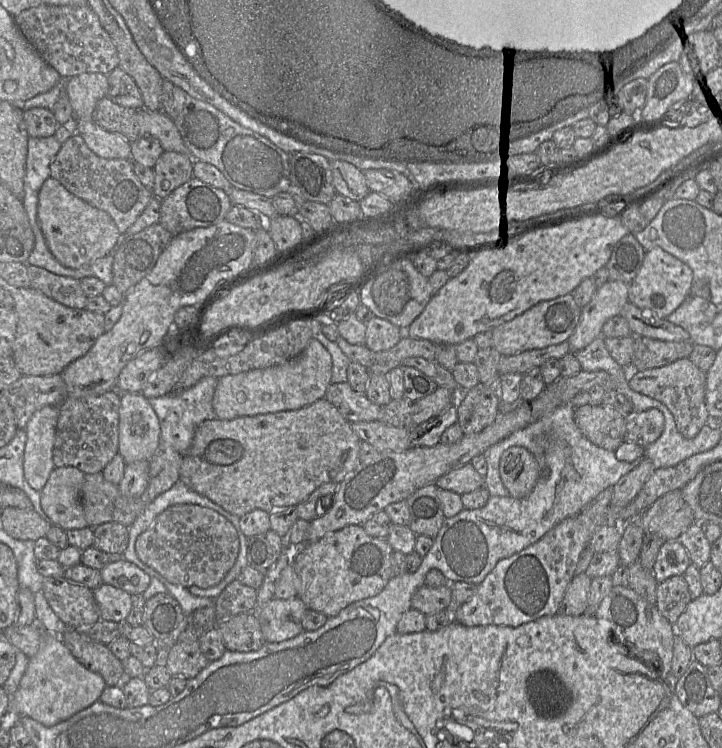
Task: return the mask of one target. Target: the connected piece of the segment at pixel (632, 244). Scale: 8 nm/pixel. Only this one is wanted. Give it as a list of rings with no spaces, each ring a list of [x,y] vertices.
[[[633,233],[623,236],[613,247],[605,267],[609,280],[631,284],[640,270],[646,251]]]

